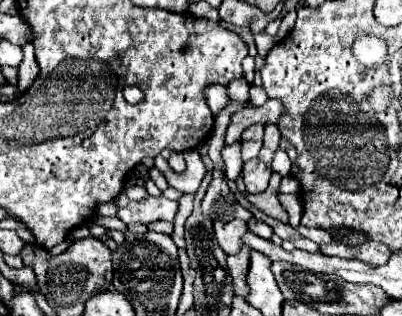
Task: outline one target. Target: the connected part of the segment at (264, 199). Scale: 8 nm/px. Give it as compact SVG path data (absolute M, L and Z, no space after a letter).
M238 184L238 190L246 196L246 200L248 200L250 204L254 204L254 206L256 206L258 210L262 210L264 214L268 214L268 216L272 216L272 218L276 218L276 220L280 220L280 222L288 222L288 212L286 212L284 206L280 204L276 190L268 188L268 190L264 190L264 192L260 192L260 194L248 194L248 192L244 190L244 184Z

